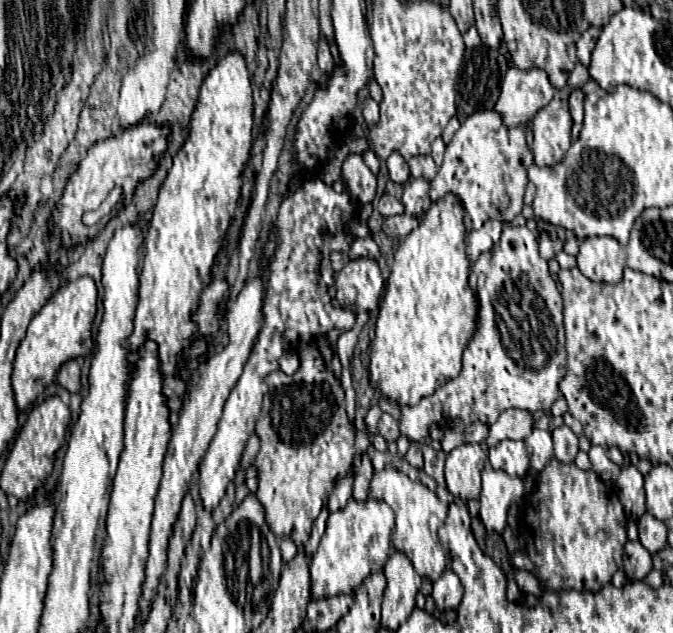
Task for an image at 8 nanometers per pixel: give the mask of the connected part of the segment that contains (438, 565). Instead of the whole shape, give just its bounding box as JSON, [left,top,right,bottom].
[370,468,448,580]

